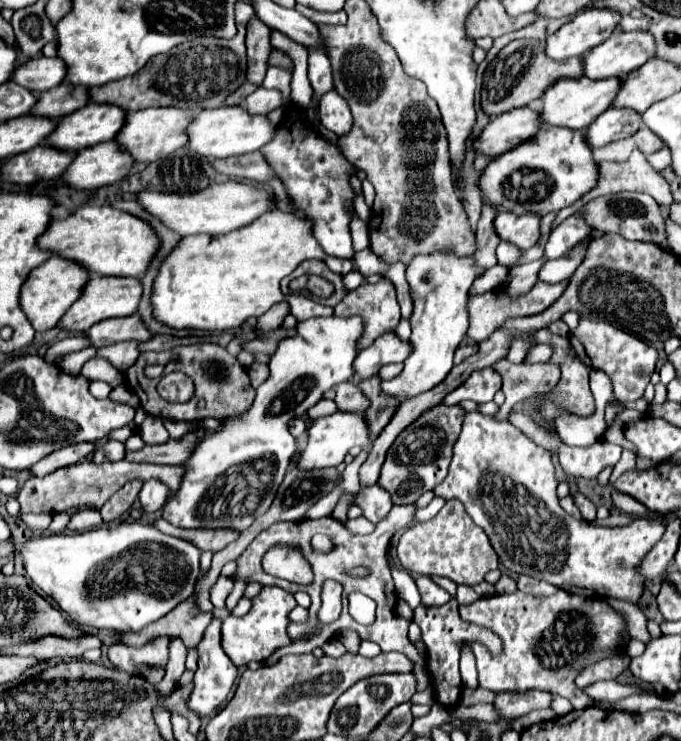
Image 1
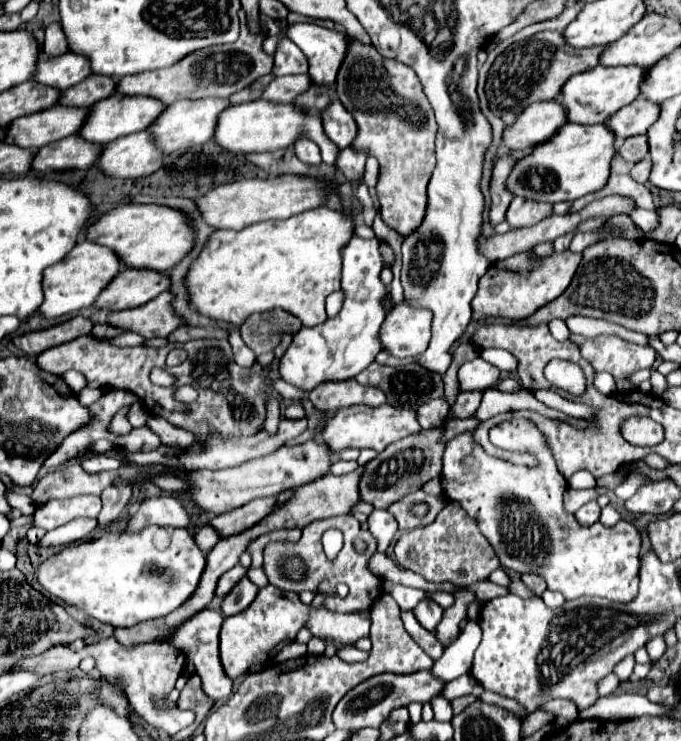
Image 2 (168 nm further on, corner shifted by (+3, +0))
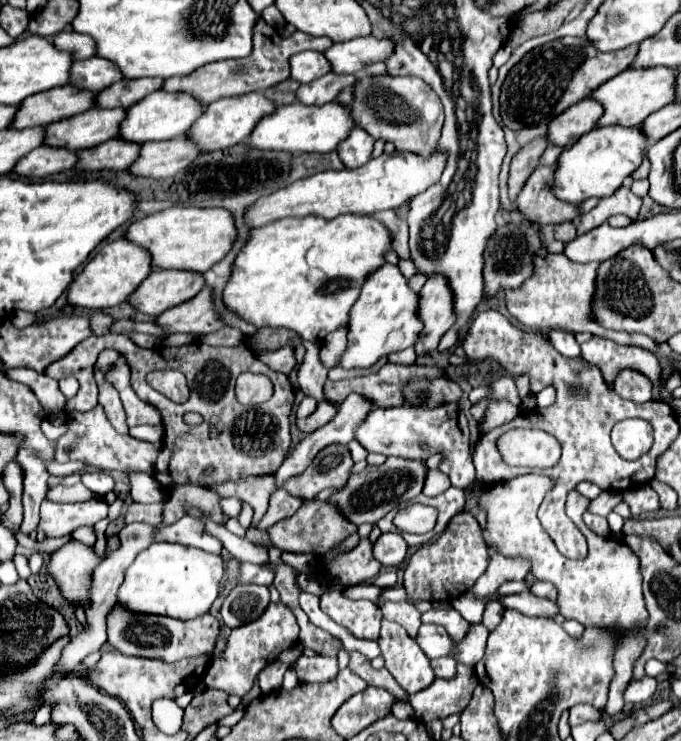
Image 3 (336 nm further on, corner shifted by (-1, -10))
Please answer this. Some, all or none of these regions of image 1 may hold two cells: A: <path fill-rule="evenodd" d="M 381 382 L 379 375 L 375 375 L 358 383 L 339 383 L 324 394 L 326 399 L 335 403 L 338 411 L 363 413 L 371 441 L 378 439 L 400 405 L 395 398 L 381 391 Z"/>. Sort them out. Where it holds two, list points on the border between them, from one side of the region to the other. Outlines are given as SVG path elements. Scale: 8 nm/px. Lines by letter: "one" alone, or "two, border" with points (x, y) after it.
A: two, border (358, 383), (359, 389), (368, 400), (367, 407), (361, 412)

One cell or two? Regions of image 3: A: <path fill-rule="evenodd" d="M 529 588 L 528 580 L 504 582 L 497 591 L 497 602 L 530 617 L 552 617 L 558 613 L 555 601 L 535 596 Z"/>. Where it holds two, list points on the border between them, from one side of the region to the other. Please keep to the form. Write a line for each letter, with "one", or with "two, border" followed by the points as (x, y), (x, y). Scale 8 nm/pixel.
A: two, border (528, 589), (517, 593), (499, 595)

